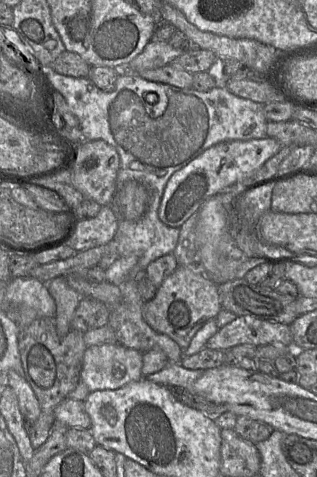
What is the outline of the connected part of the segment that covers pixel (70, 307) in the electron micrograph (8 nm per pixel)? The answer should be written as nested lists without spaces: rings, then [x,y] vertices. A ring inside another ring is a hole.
[[[65,276],[52,279],[47,283],[47,289],[56,303],[57,333],[64,337],[71,330],[71,321],[82,297],[68,284]]]

